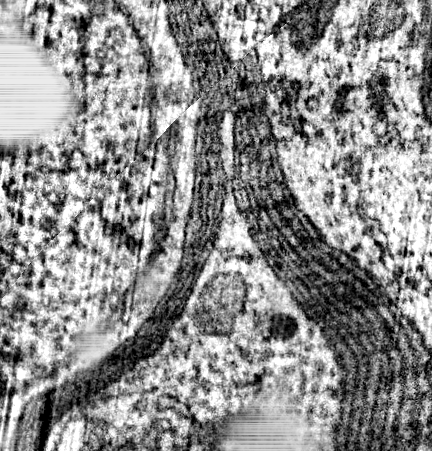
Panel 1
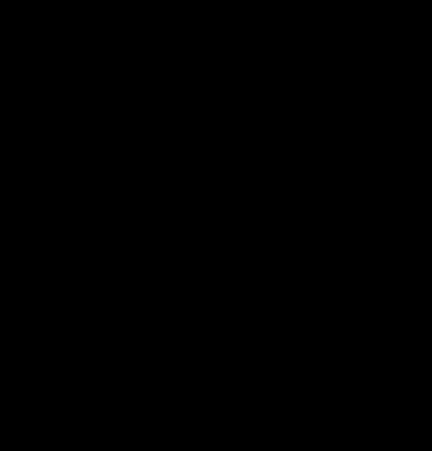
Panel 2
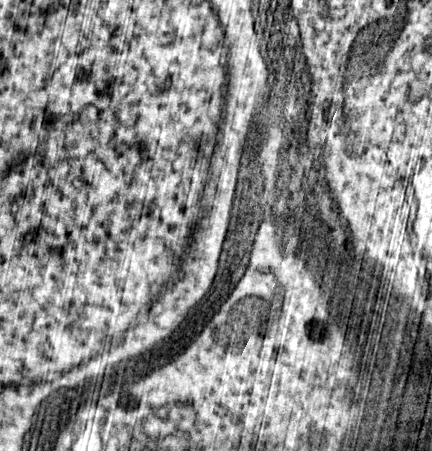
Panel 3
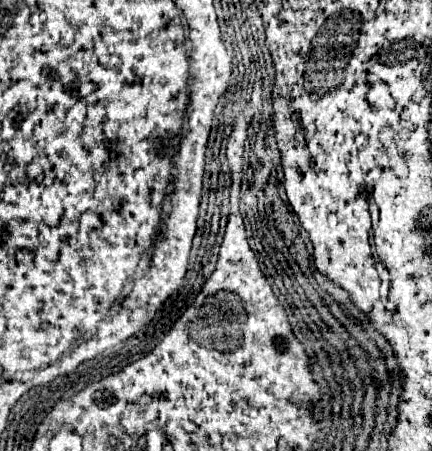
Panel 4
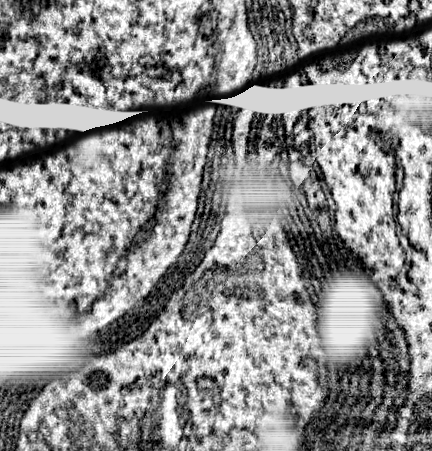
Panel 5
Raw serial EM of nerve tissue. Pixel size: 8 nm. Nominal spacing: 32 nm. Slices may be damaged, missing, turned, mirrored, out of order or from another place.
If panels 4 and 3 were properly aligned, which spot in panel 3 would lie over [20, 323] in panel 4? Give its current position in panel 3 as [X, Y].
[46, 323]

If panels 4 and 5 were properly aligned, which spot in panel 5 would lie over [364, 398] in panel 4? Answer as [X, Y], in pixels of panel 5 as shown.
[378, 375]

